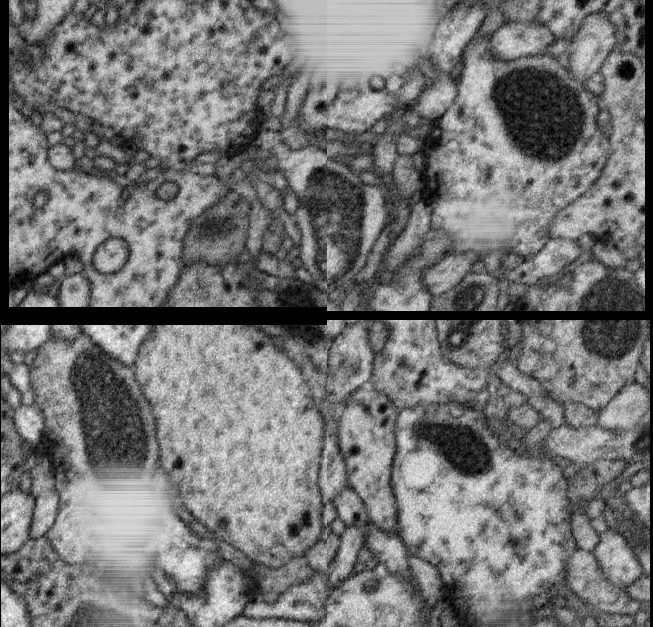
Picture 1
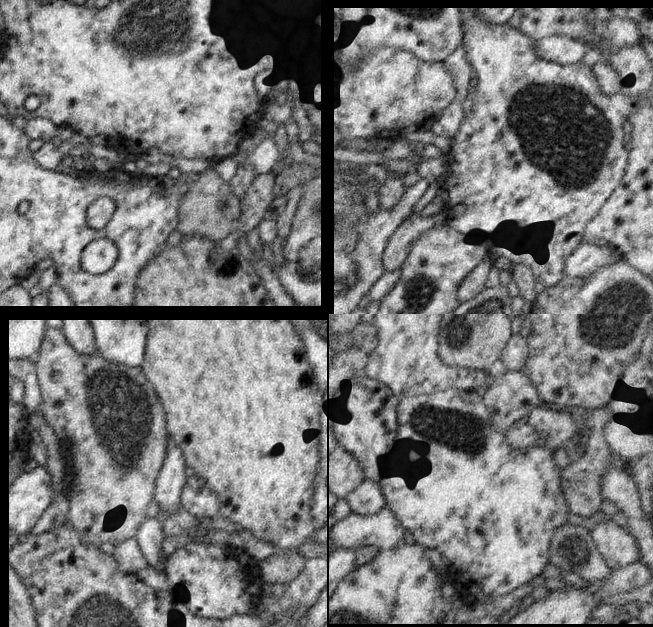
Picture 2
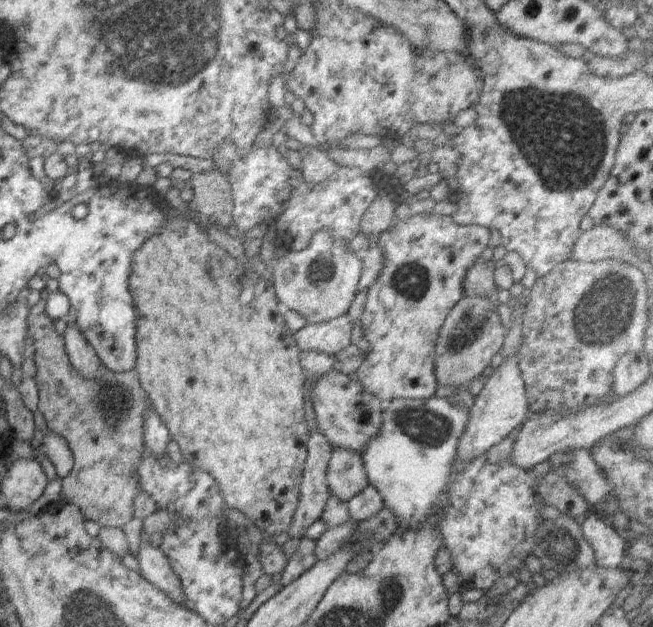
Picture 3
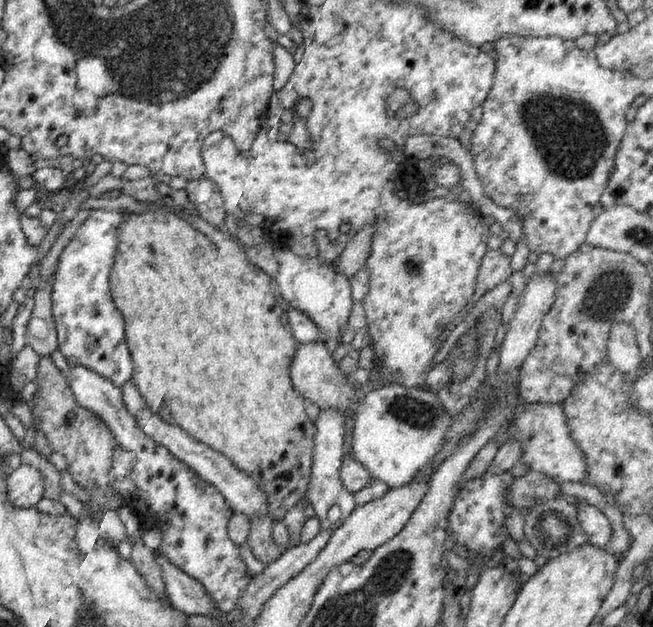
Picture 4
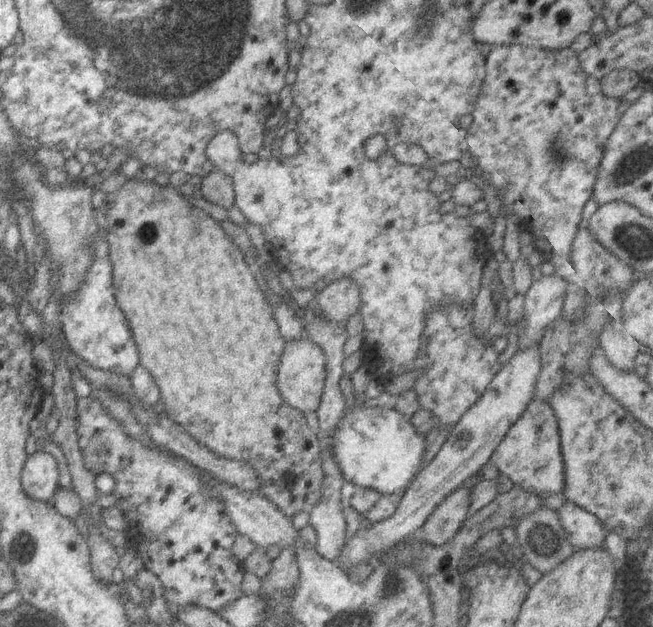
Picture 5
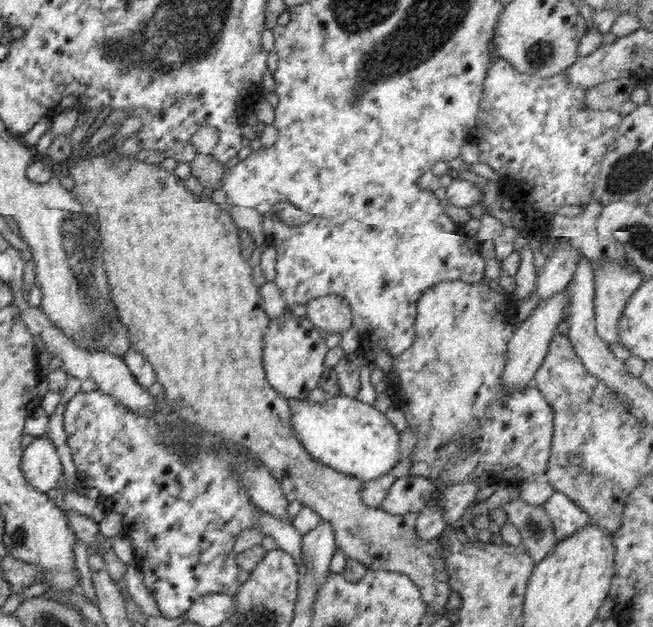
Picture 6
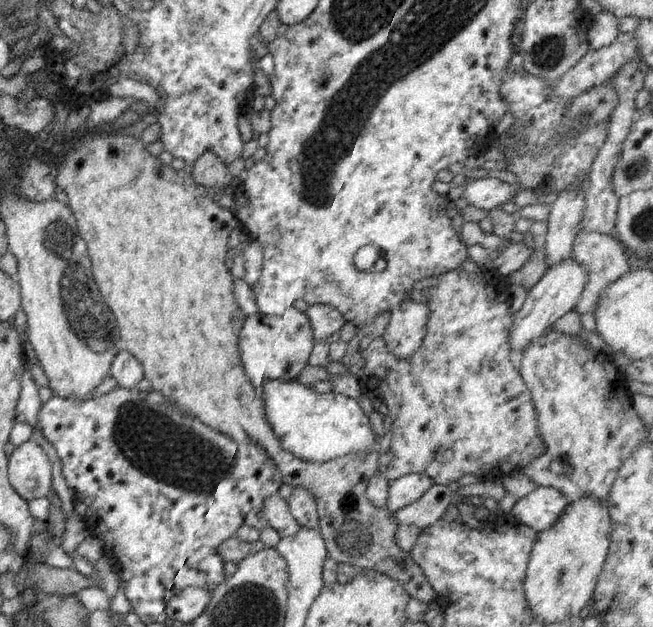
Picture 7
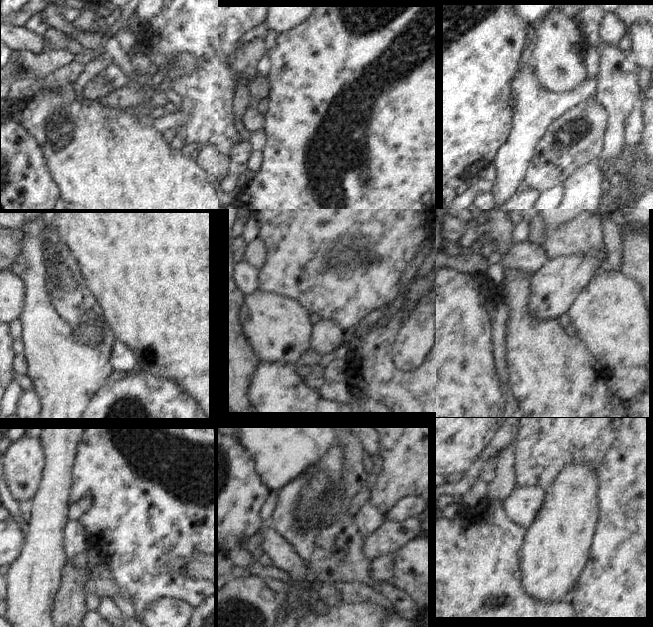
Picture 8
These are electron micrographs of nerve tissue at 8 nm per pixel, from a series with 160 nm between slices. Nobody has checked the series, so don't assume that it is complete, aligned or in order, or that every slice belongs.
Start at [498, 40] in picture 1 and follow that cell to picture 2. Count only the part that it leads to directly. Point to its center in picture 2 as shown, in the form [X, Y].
[559, 50]

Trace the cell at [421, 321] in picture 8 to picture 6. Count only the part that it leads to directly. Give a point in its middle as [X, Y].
[379, 77]

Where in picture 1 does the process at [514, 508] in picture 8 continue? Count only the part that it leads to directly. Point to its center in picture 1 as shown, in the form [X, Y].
[618, 564]

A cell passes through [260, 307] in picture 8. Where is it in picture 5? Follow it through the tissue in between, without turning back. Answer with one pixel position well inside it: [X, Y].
[301, 378]

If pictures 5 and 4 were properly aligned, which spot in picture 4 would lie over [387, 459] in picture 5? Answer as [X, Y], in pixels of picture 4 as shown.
[384, 442]

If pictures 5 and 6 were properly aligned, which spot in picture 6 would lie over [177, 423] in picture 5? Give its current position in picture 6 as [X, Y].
[177, 416]

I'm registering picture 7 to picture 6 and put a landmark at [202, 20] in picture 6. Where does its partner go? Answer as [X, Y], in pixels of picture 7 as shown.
[206, 27]

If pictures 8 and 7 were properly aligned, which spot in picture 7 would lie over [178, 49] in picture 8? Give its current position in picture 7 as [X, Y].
[174, 56]

